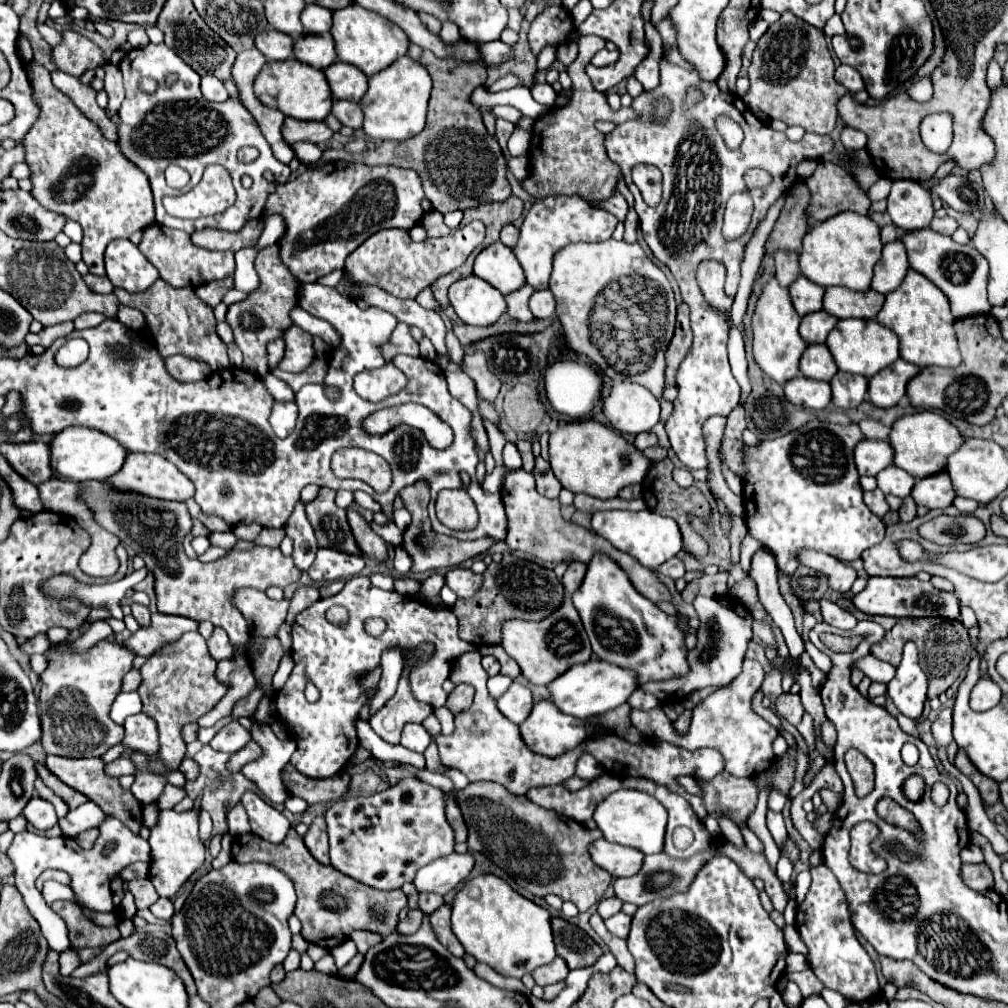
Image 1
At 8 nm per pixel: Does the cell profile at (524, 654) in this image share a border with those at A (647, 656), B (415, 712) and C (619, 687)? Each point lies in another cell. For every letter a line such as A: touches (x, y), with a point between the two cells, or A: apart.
A: touches (582, 623)
B: apart
C: touches (568, 669)

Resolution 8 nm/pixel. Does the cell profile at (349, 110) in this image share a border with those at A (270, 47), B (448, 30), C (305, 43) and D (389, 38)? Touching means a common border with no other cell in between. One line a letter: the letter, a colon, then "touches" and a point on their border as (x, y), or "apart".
A: apart
B: apart
C: apart
D: apart

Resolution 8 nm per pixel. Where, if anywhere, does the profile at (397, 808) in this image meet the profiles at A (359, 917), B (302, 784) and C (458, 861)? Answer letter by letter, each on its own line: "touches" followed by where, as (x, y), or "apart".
A: touches (361, 881)
B: touches (338, 800)
C: touches (429, 863)

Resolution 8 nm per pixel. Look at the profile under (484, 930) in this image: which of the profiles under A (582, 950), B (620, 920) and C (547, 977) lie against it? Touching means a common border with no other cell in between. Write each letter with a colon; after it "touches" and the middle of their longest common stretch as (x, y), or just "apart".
A: touches (553, 937)
B: apart
C: touches (543, 965)

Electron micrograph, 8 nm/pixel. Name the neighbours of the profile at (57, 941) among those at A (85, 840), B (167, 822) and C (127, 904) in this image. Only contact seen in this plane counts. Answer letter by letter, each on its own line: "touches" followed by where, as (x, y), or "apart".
A: touches (93, 843)
B: touches (150, 850)
C: touches (120, 901)

